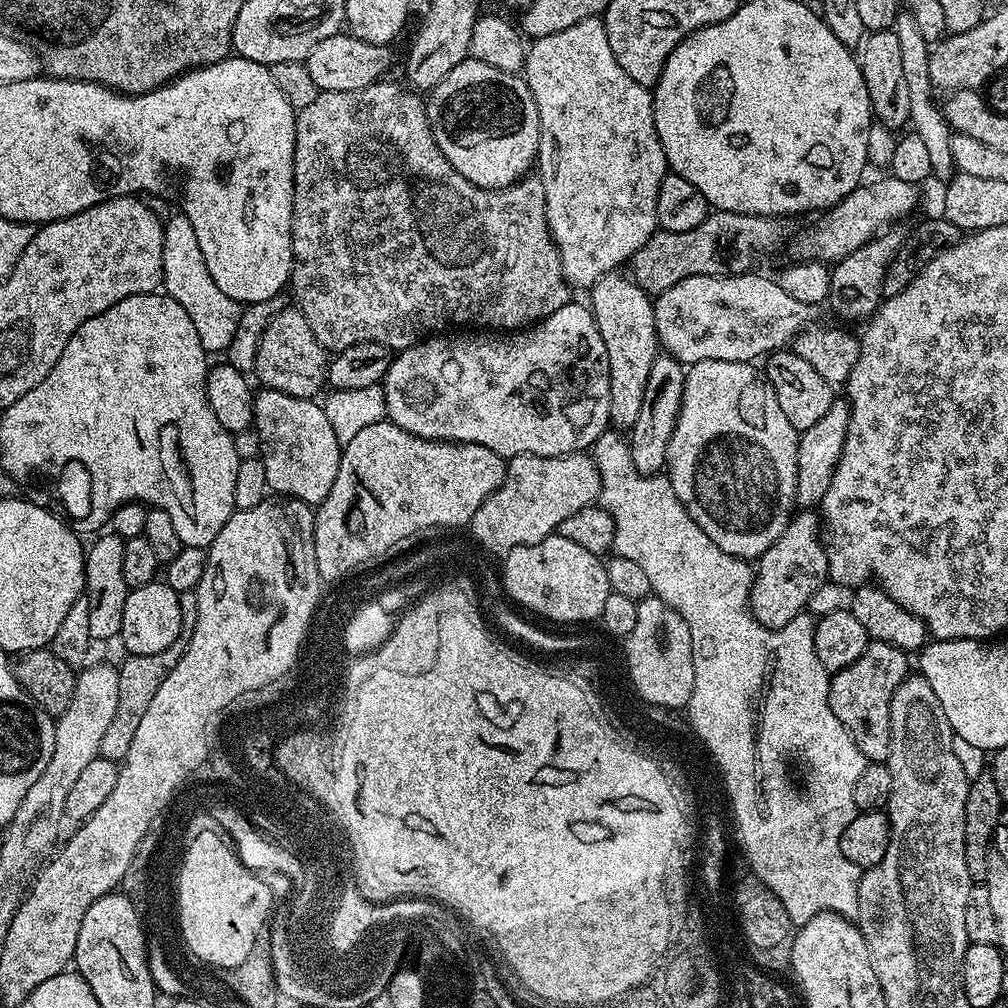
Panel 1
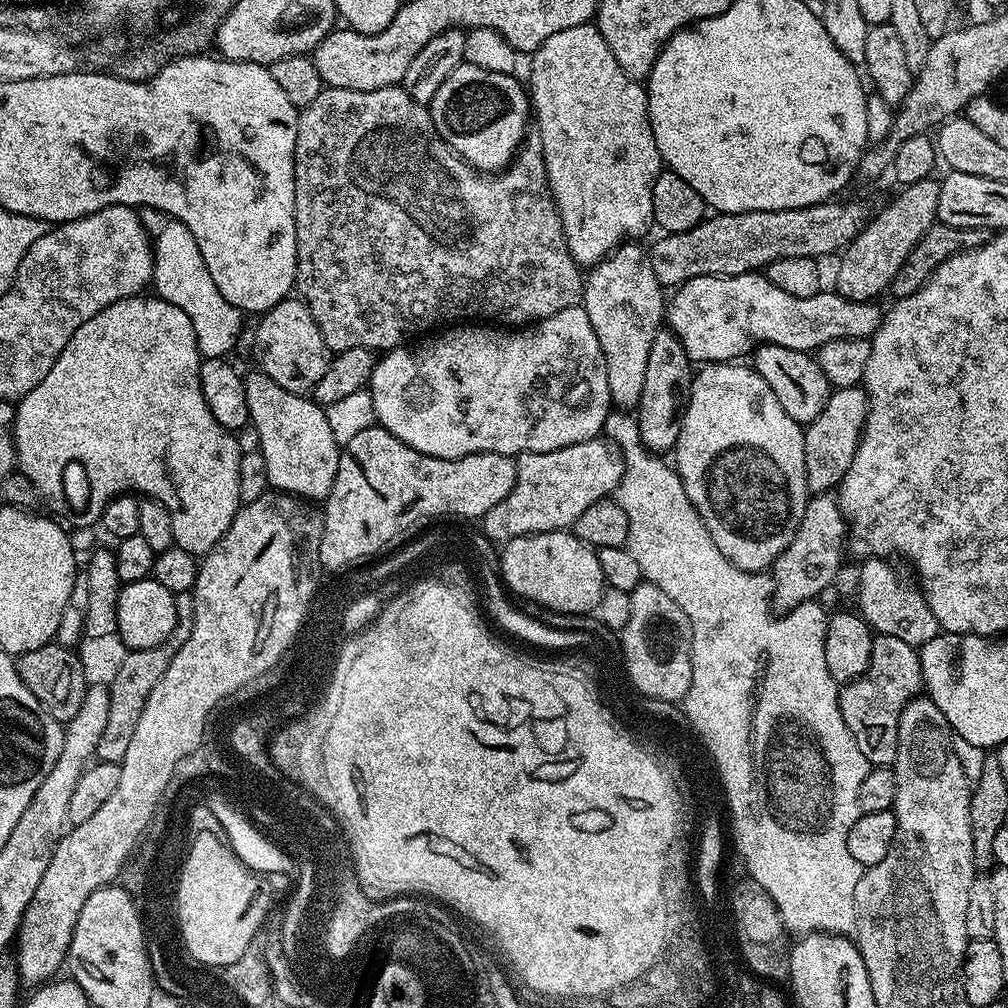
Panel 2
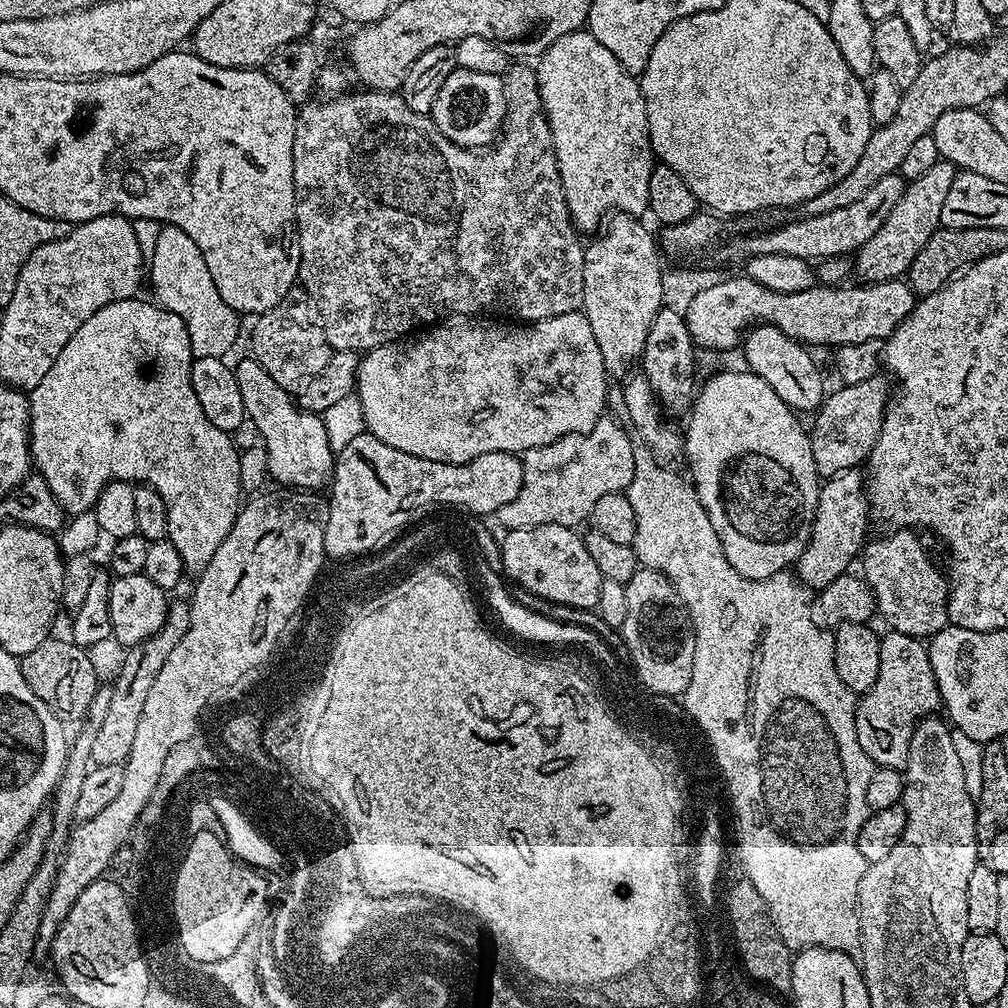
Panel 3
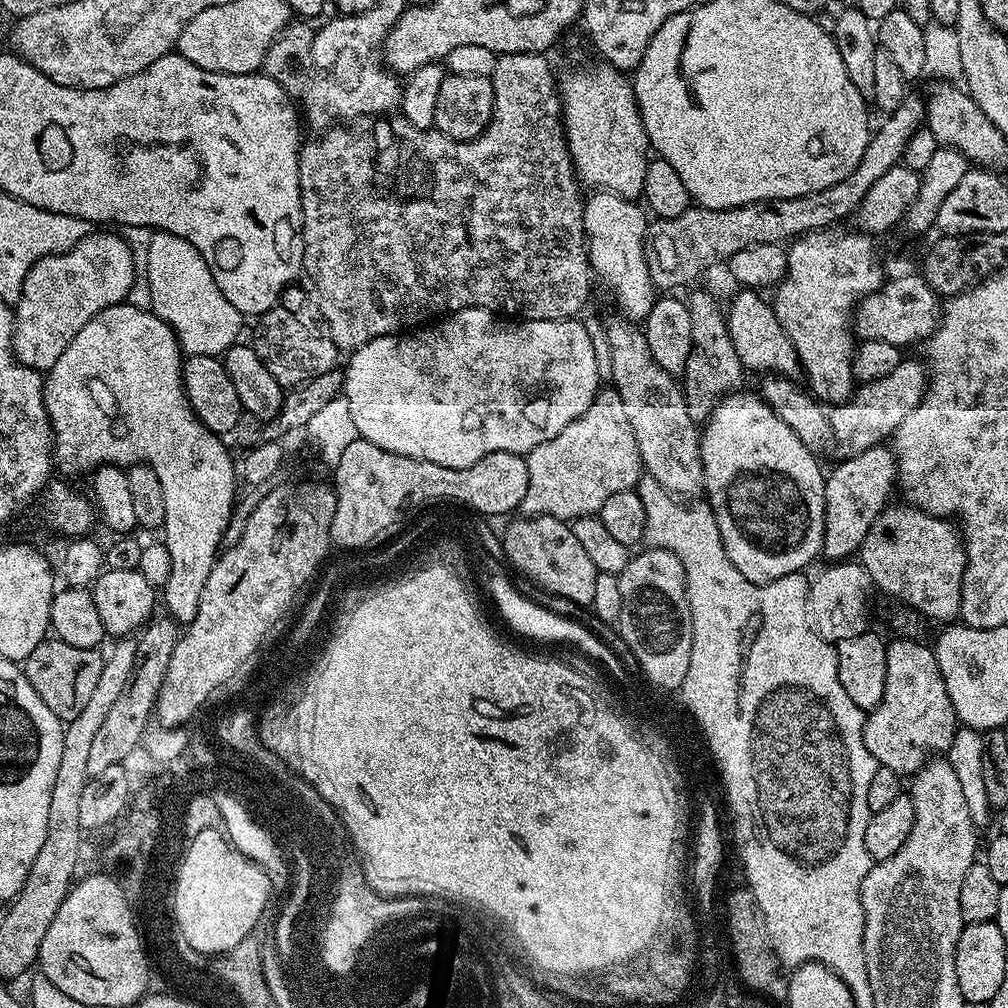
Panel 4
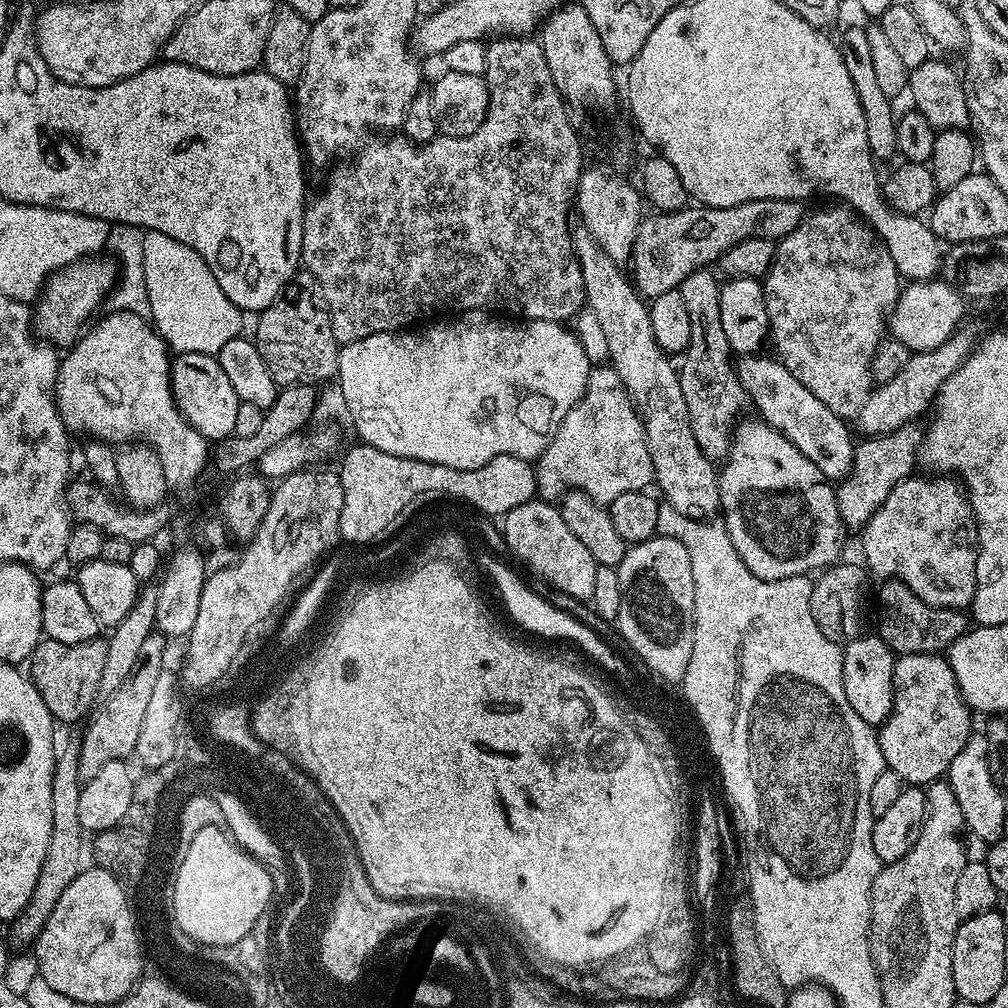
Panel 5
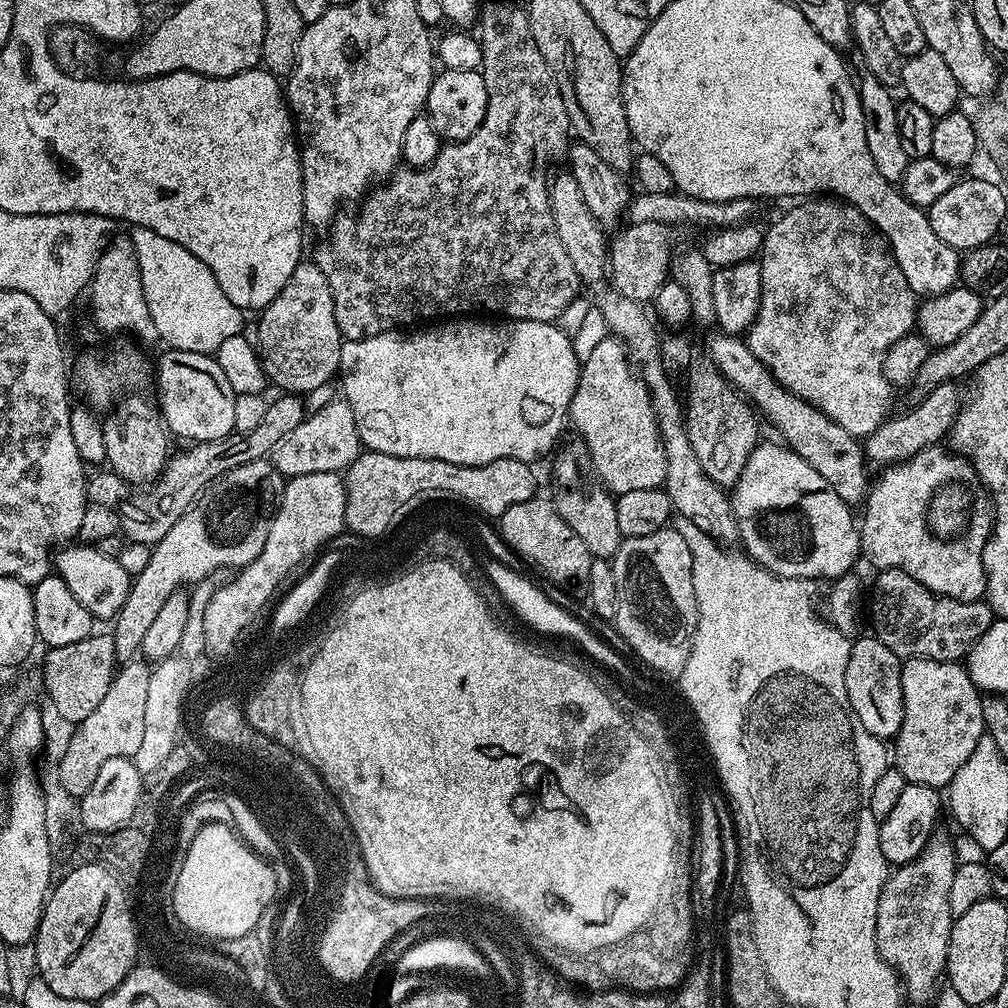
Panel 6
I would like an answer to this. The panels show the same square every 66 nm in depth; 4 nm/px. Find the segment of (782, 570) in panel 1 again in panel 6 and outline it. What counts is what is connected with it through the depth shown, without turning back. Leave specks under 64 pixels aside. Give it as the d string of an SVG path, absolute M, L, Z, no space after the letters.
M955 383L943 384L934 390L930 390L930 394L919 397L909 412L904 412L901 416L893 415L878 426L878 430L874 430L874 434L870 434L863 441L865 461L869 465L875 466L877 469L883 470L891 465L900 464L903 460L908 460L914 454L921 452L923 448L935 445L937 442L949 435L952 423L956 420L956 416L960 413L962 407L962 396L960 400L960 392Z

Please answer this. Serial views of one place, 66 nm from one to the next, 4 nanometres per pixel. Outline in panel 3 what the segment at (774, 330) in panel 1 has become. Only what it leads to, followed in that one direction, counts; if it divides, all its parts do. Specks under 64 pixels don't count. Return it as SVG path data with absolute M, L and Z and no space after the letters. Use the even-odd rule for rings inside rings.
M737 274L733 280L724 278L720 284L708 287L697 294L687 311L685 322L697 349L713 348L724 352L741 343L749 328L757 324L769 324L799 344L857 344L888 339L916 305L917 295L903 279L887 280L881 284L861 283L860 288L845 286L813 286L794 294L778 294L758 286L758 282ZM820 287L820 288L819 288Z

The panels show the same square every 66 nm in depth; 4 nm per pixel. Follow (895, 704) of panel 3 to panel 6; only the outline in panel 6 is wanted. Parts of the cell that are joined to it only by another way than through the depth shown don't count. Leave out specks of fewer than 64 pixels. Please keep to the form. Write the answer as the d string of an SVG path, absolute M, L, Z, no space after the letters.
M914 657L901 663L902 726L894 738L894 766L909 784L947 789L958 766L970 758L978 738L986 735L982 718L982 693L963 663Z

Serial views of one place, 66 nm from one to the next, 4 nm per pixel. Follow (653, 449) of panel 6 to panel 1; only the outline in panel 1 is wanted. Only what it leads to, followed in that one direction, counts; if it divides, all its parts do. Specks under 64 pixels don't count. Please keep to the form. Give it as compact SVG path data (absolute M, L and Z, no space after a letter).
M584 452L565 456L522 454L507 461L508 475L478 506L470 525L471 539L488 552L506 554L511 548L530 546L553 535L570 514L593 507L600 494L600 475L596 461Z

